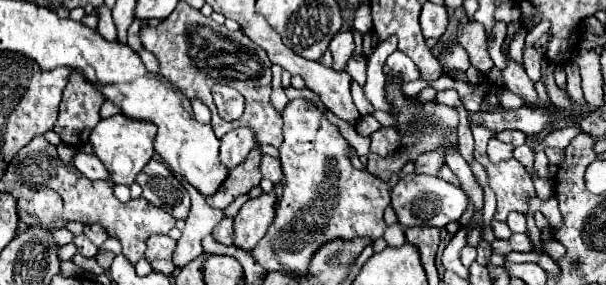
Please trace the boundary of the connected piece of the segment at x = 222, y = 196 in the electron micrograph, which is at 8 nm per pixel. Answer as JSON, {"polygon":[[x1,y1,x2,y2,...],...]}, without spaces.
{"polygon":[[253,148,253,150,249,152,249,156,247,156,239,166,235,166,235,168,229,172,227,180,223,182,223,186,221,186,213,196,207,198,209,206,223,210,223,208,227,208,237,196,247,194,249,188,257,186,257,184,261,182,261,178,263,178,263,176,261,176,261,170,259,170,261,156,263,156,261,150,259,150,259,148]]}

